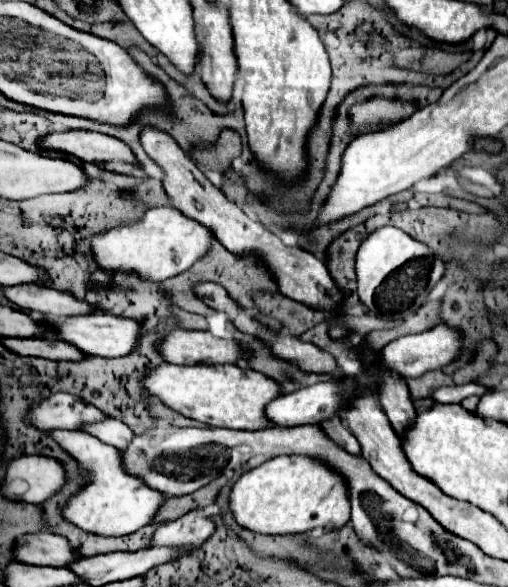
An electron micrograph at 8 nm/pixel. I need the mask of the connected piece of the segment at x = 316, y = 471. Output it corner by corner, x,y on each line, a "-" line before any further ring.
279,456
251,468
233,484
229,510
241,528
257,534
299,534
327,526
339,530
349,522
347,484
321,460

